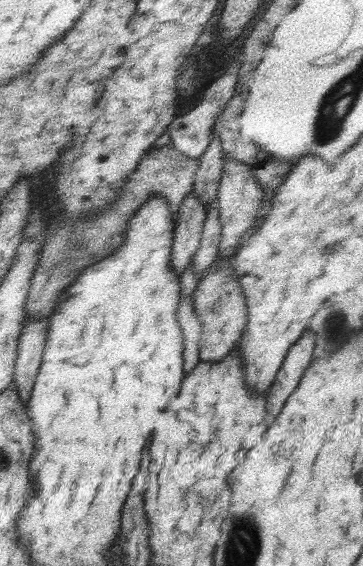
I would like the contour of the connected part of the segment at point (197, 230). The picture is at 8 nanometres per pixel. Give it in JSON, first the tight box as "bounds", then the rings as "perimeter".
{"bounds":[172,192,208,274],"perimeter":[[[194,192],[181,204],[181,212],[175,220],[176,234],[173,240],[172,264],[179,274],[193,262],[204,238],[205,220],[208,216],[206,205]]]}

